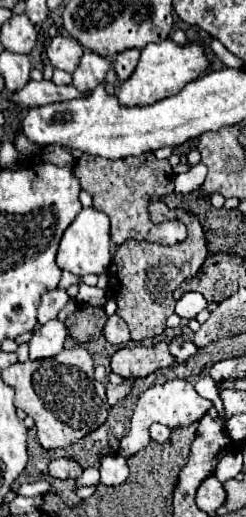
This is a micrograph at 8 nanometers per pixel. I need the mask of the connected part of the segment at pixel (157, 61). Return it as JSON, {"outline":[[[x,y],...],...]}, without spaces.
{"outline":[[[165,39],[161,43],[147,45],[141,49],[141,59],[129,79],[125,79],[117,91],[117,101],[123,107],[141,107],[141,105],[153,105],[165,97],[171,97],[173,93],[179,93],[189,81],[195,81],[201,71],[207,67],[205,57],[205,45],[199,43],[187,43],[185,47],[179,47],[171,39]]]}

